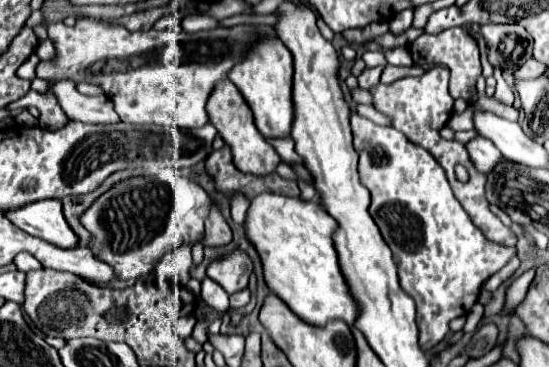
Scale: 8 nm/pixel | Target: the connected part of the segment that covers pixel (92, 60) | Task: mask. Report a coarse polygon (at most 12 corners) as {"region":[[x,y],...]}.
{"region":[[48,25],[46,81],[94,83],[132,125],[202,127],[272,25]]}

